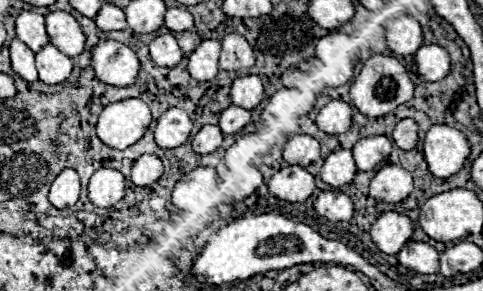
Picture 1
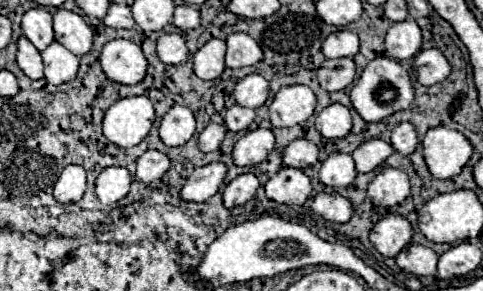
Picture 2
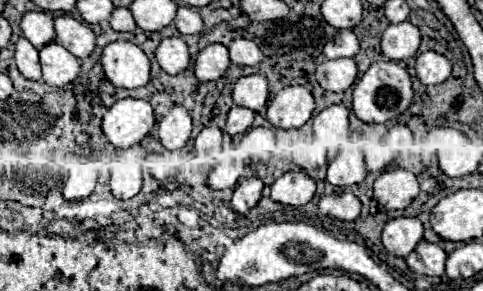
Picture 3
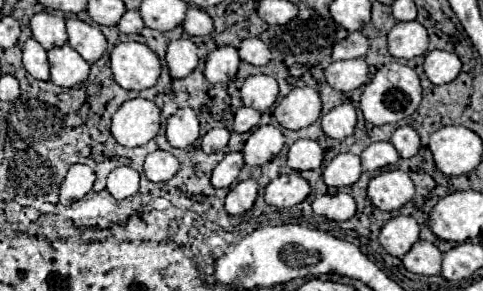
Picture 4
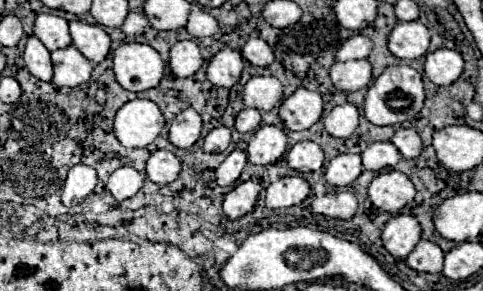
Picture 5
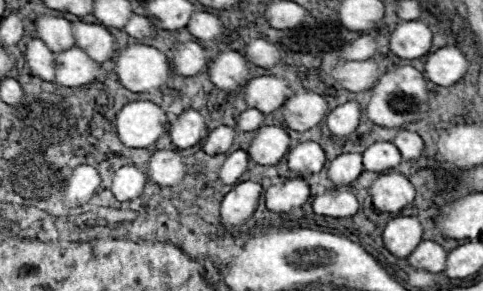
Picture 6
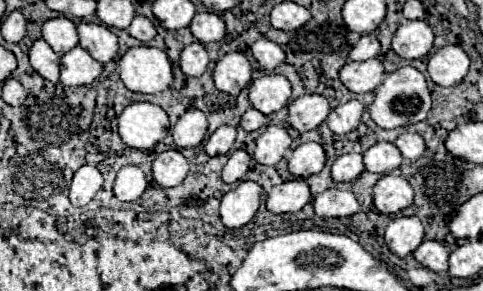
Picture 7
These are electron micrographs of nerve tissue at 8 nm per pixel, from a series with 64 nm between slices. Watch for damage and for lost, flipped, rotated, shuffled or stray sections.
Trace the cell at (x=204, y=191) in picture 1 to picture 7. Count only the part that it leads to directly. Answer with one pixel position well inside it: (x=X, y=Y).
(x=239, y=162)

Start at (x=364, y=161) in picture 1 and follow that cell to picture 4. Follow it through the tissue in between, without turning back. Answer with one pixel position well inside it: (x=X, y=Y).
(x=378, y=156)

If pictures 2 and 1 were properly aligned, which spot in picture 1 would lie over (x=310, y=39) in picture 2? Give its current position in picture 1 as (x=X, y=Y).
(x=307, y=42)

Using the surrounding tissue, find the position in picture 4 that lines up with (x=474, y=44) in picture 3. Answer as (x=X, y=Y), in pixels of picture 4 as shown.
(x=480, y=44)

